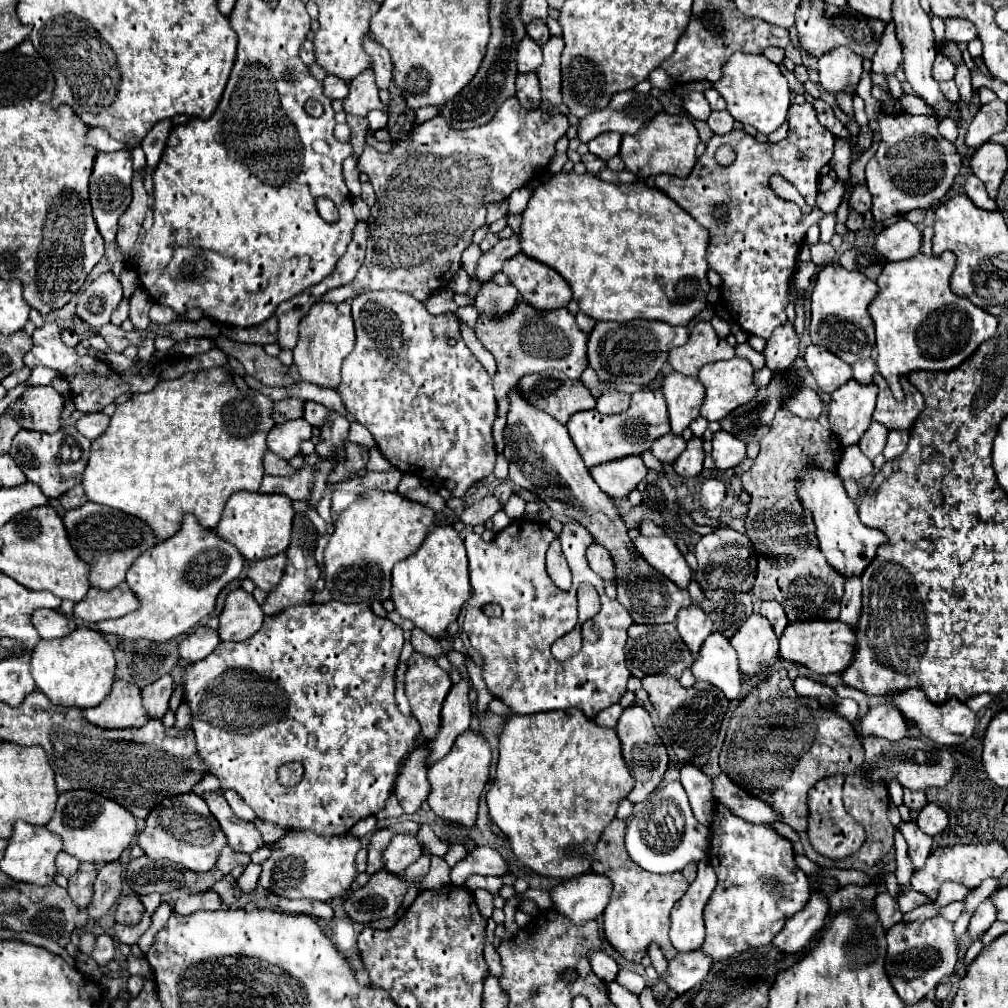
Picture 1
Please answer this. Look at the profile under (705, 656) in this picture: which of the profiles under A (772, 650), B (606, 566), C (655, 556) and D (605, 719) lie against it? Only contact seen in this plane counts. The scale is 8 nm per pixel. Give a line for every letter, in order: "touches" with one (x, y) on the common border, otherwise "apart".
A: touches (737, 656)
B: apart
C: apart
D: apart

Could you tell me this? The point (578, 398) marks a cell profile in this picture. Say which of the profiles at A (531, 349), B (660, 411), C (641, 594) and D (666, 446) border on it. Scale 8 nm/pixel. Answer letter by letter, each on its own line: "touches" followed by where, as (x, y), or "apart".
A: touches (547, 369)
B: touches (578, 412)
C: touches (538, 408)
D: apart

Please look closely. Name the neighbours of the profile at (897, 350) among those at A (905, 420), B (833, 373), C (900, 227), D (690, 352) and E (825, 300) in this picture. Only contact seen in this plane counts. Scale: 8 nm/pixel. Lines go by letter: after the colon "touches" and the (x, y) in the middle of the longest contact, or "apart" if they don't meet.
A: touches (891, 389)
B: apart
C: touches (904, 259)
D: apart
E: touches (870, 314)

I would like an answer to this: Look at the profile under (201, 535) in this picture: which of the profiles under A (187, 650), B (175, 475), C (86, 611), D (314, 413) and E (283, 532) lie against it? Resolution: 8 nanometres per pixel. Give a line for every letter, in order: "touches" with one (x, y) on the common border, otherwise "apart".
A: touches (191, 630)
B: touches (181, 525)
C: touches (125, 613)
D: apart
E: touches (230, 543)

